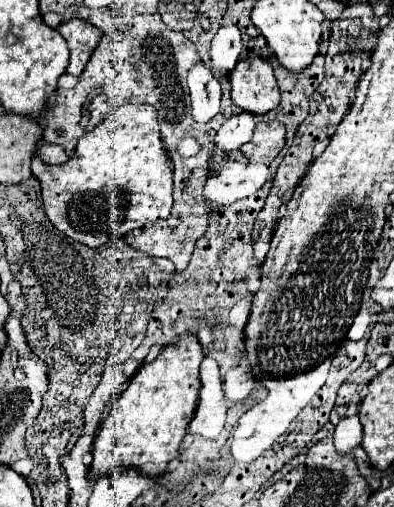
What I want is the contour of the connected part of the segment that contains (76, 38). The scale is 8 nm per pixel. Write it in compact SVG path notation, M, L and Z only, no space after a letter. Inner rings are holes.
M72 19L72 21L60 23L56 27L56 31L66 39L68 49L70 49L70 65L66 71L76 77L82 75L82 71L88 63L88 57L92 57L96 45L102 39L102 31L82 19Z

